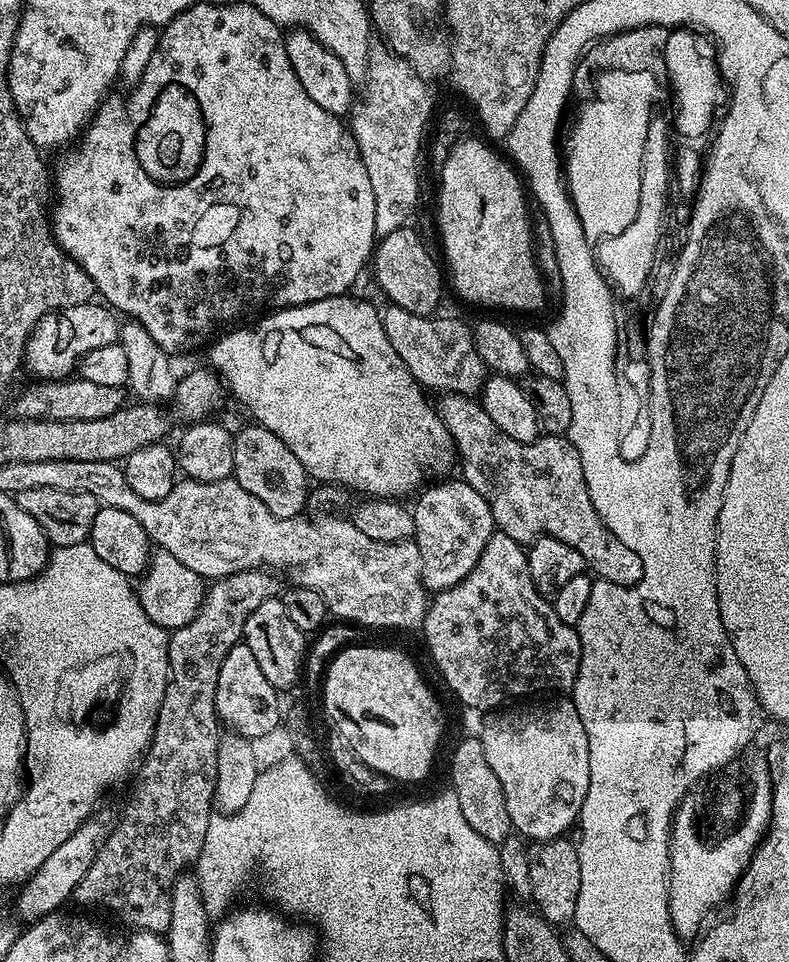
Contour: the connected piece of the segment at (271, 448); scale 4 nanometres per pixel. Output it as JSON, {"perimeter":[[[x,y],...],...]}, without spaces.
{"perimeter":[[[259,426],[251,427],[242,429],[240,433],[238,431],[235,433],[232,442],[234,446],[232,476],[242,486],[242,490],[246,490],[246,494],[254,494],[254,498],[258,498],[258,502],[262,502],[266,506],[266,510],[270,510],[270,514],[274,514],[278,518],[300,516],[303,513],[304,503],[310,500],[308,471],[304,469],[302,462],[298,462],[298,458],[294,458],[290,446],[286,446],[286,442],[282,442],[282,438],[278,438],[278,434]]]}

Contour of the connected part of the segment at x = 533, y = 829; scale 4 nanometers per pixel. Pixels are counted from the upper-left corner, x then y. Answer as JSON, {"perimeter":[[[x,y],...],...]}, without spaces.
{"perimeter":[[[570,698],[558,701],[556,708],[540,708],[537,712],[504,711],[489,715],[492,717],[478,732],[478,739],[482,742],[482,750],[486,750],[490,770],[494,770],[498,782],[502,782],[502,794],[506,794],[506,810],[510,810],[513,829],[532,842],[563,837],[567,833],[564,831],[579,821],[582,802],[590,786],[590,746],[586,742],[582,718],[578,718]]]}

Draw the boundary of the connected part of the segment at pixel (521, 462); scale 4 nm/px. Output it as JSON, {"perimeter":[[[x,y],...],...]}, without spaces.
{"perimeter":[[[444,394],[439,397],[438,411],[441,418],[444,419],[446,430],[450,434],[454,445],[454,452],[457,457],[464,459],[464,472],[462,479],[470,486],[474,486],[474,490],[478,490],[478,494],[482,494],[482,498],[486,498],[486,502],[490,506],[490,514],[492,515],[492,523],[499,531],[504,532],[510,538],[514,538],[514,542],[528,546],[532,541],[537,540],[539,536],[549,536],[550,538],[558,538],[558,542],[566,542],[566,546],[574,546],[574,550],[578,550],[578,554],[582,554],[585,565],[590,569],[593,577],[605,580],[611,584],[617,584],[623,588],[632,588],[644,576],[644,567],[642,566],[642,558],[638,558],[638,554],[634,550],[630,550],[630,546],[626,546],[626,542],[622,542],[609,530],[606,522],[602,522],[602,518],[598,514],[598,510],[594,510],[594,502],[590,502],[590,490],[586,486],[586,474],[582,474],[582,462],[578,458],[578,450],[574,450],[571,440],[564,436],[541,435],[533,444],[526,442],[514,442],[514,438],[510,438],[510,434],[502,434],[502,430],[498,430],[498,426],[494,426],[494,422],[490,422],[490,414],[484,412],[483,407],[473,397],[470,396],[453,396]]]}

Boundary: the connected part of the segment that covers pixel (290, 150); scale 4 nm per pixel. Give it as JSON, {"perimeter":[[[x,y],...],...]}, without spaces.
{"perimeter":[[[197,2],[193,8],[186,9],[181,16],[176,16],[169,24],[163,25],[162,31],[159,33],[157,49],[154,50],[153,57],[150,58],[145,73],[142,74],[140,84],[133,87],[128,94],[128,105],[124,105],[118,97],[109,95],[96,109],[90,123],[83,129],[82,135],[79,137],[79,140],[81,139],[80,149],[77,152],[70,153],[61,162],[60,169],[56,172],[56,208],[51,209],[50,212],[52,235],[59,242],[60,249],[71,260],[78,262],[78,266],[82,266],[82,270],[86,270],[86,274],[94,282],[97,293],[101,297],[104,295],[102,300],[107,307],[115,310],[121,317],[124,315],[124,318],[129,321],[143,326],[146,334],[150,334],[150,338],[154,338],[154,342],[158,342],[158,346],[162,346],[164,352],[175,354],[175,352],[192,352],[195,348],[200,347],[203,349],[217,335],[216,328],[221,327],[220,329],[223,329],[225,326],[239,325],[241,322],[247,321],[244,320],[247,316],[256,318],[268,309],[297,308],[303,304],[318,302],[331,296],[343,296],[353,291],[357,278],[365,271],[364,263],[367,265],[373,259],[374,249],[378,243],[374,220],[374,190],[370,187],[370,174],[366,174],[366,166],[362,162],[358,142],[352,137],[349,125],[341,117],[322,110],[322,106],[318,106],[318,102],[312,101],[310,94],[306,94],[306,90],[302,90],[302,82],[298,82],[298,74],[294,74],[294,66],[290,66],[290,58],[286,54],[284,36],[280,25],[271,21],[262,10],[256,8],[251,2],[245,2],[245,4],[204,4],[204,2]]]}

